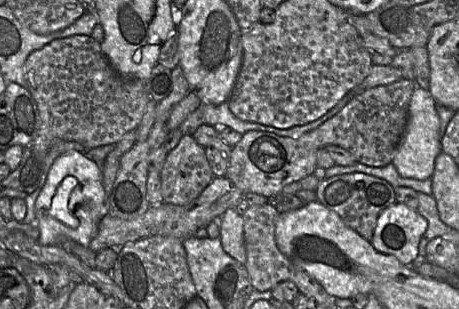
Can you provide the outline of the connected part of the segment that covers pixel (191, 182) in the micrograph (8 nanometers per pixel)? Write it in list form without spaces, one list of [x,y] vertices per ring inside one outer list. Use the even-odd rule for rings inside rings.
[[[183,135],[177,146],[168,153],[160,171],[163,202],[174,205],[189,204],[203,192],[214,177],[205,149],[193,136]]]

